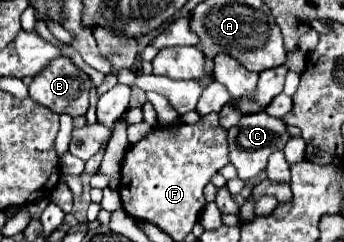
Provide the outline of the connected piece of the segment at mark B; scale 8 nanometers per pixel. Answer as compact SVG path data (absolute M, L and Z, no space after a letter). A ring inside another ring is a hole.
M56 58L40 76L32 78L28 86L30 98L50 108L56 114L80 116L88 110L88 92L92 88L90 78L80 72L70 60Z

